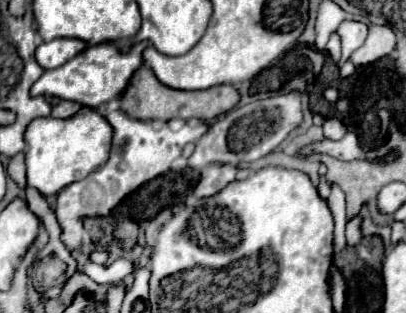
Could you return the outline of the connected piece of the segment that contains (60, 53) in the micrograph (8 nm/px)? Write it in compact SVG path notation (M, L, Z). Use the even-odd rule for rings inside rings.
M53 39L43 41L35 49L35 59L43 69L55 69L67 63L67 59L73 59L77 53L81 53L87 47L81 39Z

